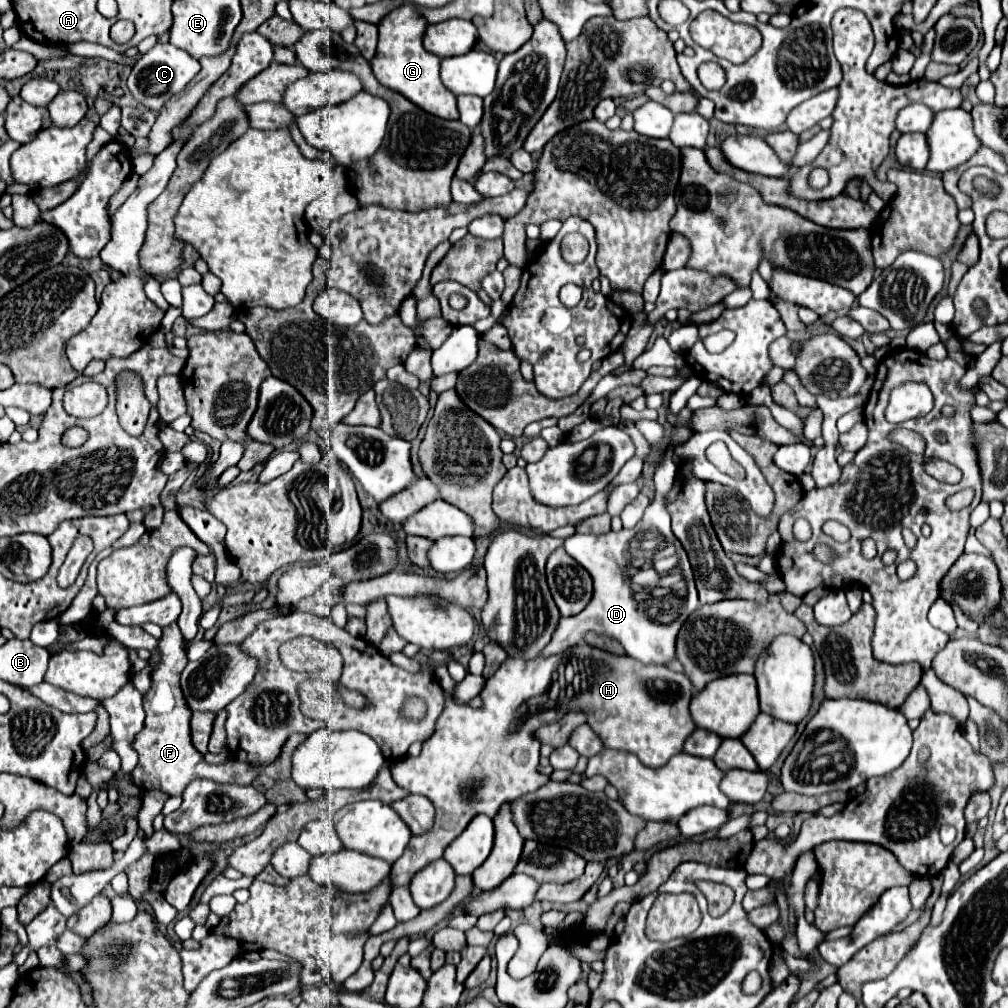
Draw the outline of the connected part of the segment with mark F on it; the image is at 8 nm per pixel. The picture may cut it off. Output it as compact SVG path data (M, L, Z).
M176 624L164 628L164 636L162 636L160 646L158 646L162 652L162 664L152 674L152 688L144 694L146 724L134 742L134 750L138 752L138 764L130 774L132 782L142 792L162 790L170 796L182 796L188 782L192 782L196 778L208 778L208 780L214 780L218 784L238 784L238 786L252 784L252 780L260 774L268 774L274 780L290 780L292 752L298 748L298 744L302 744L308 738L306 734L292 734L288 744L284 744L284 750L282 750L278 762L272 766L266 766L264 770L262 768L254 770L254 768L244 766L244 762L234 762L234 760L230 760L226 764L212 766L212 764L206 764L204 756L194 750L194 746L190 742L192 710L186 704L182 688L180 688L180 674L182 674L184 666L188 664L186 652L184 652L184 646L186 646L184 642L186 642L186 638L182 636L182 632Z

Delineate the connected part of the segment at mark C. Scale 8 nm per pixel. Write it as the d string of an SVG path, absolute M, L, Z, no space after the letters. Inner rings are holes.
M158 42L152 50L148 50L146 54L142 54L140 60L132 66L132 72L130 72L130 76L128 76L128 88L130 88L132 96L134 96L140 104L144 104L146 108L150 108L152 112L158 114L158 112L166 106L166 102L168 102L172 96L180 94L180 92L186 88L186 84L188 84L198 72L200 72L200 62L198 62L196 58L188 56L184 50L172 46L170 42L166 42L166 44Z

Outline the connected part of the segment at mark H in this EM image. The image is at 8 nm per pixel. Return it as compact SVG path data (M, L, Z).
M580 644L580 646L576 646L576 650L566 650L564 654L556 654L556 656L552 656L552 658L536 658L536 660L526 660L526 662L522 662L520 658L516 658L516 660L508 658L506 662L502 662L502 666L496 670L496 674L488 678L488 682L486 682L484 690L480 692L480 698L482 698L482 706L480 706L480 708L472 708L472 706L458 706L458 704L454 704L454 700L452 700L452 698L446 698L448 706L444 708L442 716L440 716L440 718L438 718L438 722L436 722L438 730L436 730L436 732L434 732L434 734L432 734L432 736L424 742L420 756L418 756L418 758L404 758L404 760L400 758L400 760L396 760L396 762L392 762L392 764L390 764L392 778L394 778L394 782L396 782L400 788L406 788L410 794L422 794L422 796L426 796L426 798L434 804L434 808L436 808L436 822L434 822L432 830L430 830L428 834L414 836L414 838L408 842L406 854L402 854L402 856L400 856L400 860L396 860L396 862L392 864L392 872L390 872L390 888L408 886L408 884L410 884L410 880L412 880L412 876L414 876L418 870L422 870L424 866L428 866L428 864L430 864L430 862L434 862L434 860L440 860L440 858L442 858L442 854L444 854L444 850L446 850L446 846L448 846L448 844L450 844L450 842L452 842L452 840L454 840L454 838L456 838L456 836L458 836L458 834L460 834L460 832L468 826L468 822L470 822L474 816L478 816L478 814L486 814L486 816L494 818L494 816L500 812L502 804L512 802L512 800L516 800L516 798L520 798L520 796L524 796L524 794L528 794L528 792L532 792L532 790L538 790L538 786L540 786L540 784L544 784L544 782L548 782L548 780L550 780L550 776L546 776L546 774L540 774L540 772L538 772L540 742L538 742L538 738L536 738L536 730L538 730L540 726L546 726L546 724L558 722L558 720L564 716L564 710L582 708L582 710L588 714L588 724L596 730L596 734L602 738L602 742L604 742L604 746L606 746L606 748L632 752L632 754L636 754L636 756L640 758L640 762L642 762L644 766L648 766L648 768L660 768L660 766L664 766L664 764L666 764L672 756L676 756L676 754L680 754L680 752L682 752L686 738L688 738L688 736L696 730L696 724L692 722L692 716L690 716L690 710L688 710L692 696L694 696L694 686L692 686L692 682L688 680L688 676L686 676L686 674L672 672L670 668L664 668L664 666L644 666L642 662L636 662L634 658L628 658L628 656L604 654L602 650L596 650L596 648L588 646L588 644Z

